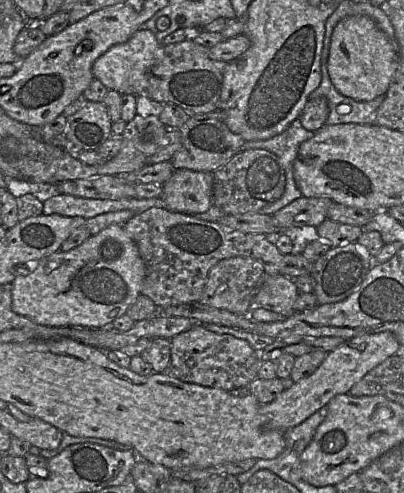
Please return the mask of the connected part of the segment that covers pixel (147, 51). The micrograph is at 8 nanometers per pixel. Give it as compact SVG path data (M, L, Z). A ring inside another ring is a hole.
M140 28L129 40L112 46L93 63L93 76L108 90L117 91L121 95L132 94L137 98L147 98L147 73L161 60L162 50L163 44L158 42L155 34Z

